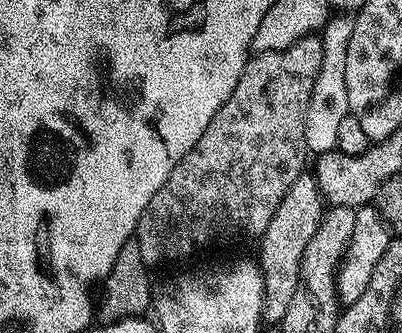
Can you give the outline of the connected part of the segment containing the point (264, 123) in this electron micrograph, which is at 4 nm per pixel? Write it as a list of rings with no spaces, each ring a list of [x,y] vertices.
[[[315,34],[300,38],[284,50],[254,52],[246,61],[244,74],[240,74],[240,82],[236,82],[236,90],[232,90],[232,94],[228,94],[228,102],[224,102],[224,106],[220,106],[220,110],[216,110],[212,122],[208,122],[208,130],[204,130],[204,134],[200,134],[200,142],[196,142],[196,146],[192,146],[192,150],[188,150],[188,154],[184,154],[184,158],[180,158],[180,162],[174,167],[172,174],[168,174],[164,186],[160,186],[160,190],[156,190],[156,194],[152,194],[152,202],[148,202],[144,214],[140,214],[136,239],[140,258],[147,269],[155,270],[154,268],[160,267],[161,264],[178,264],[181,260],[186,260],[189,256],[204,251],[205,248],[226,248],[229,244],[242,244],[245,240],[257,241],[264,234],[264,230],[268,230],[268,222],[272,222],[272,214],[276,214],[276,206],[280,206],[280,202],[284,198],[284,194],[288,194],[292,182],[296,182],[296,178],[303,175],[305,169],[302,167],[305,166],[306,159],[308,159],[304,138],[308,98],[312,98],[312,86],[316,74],[320,72],[320,58],[323,56],[322,37]]]

